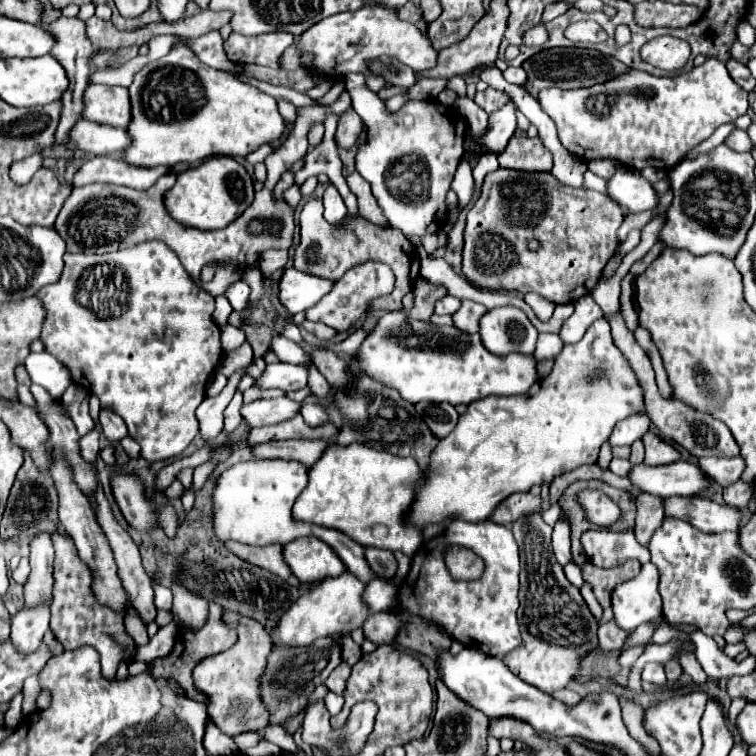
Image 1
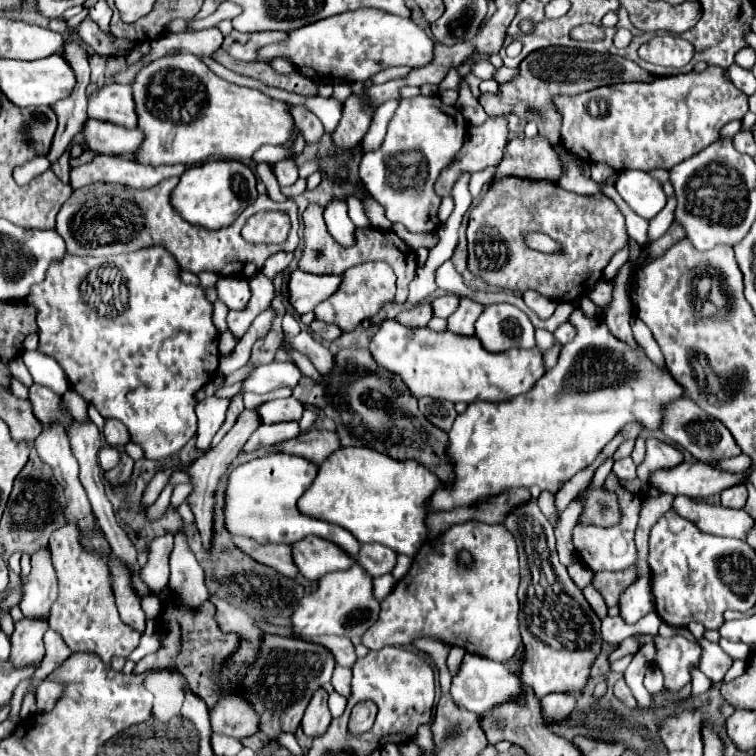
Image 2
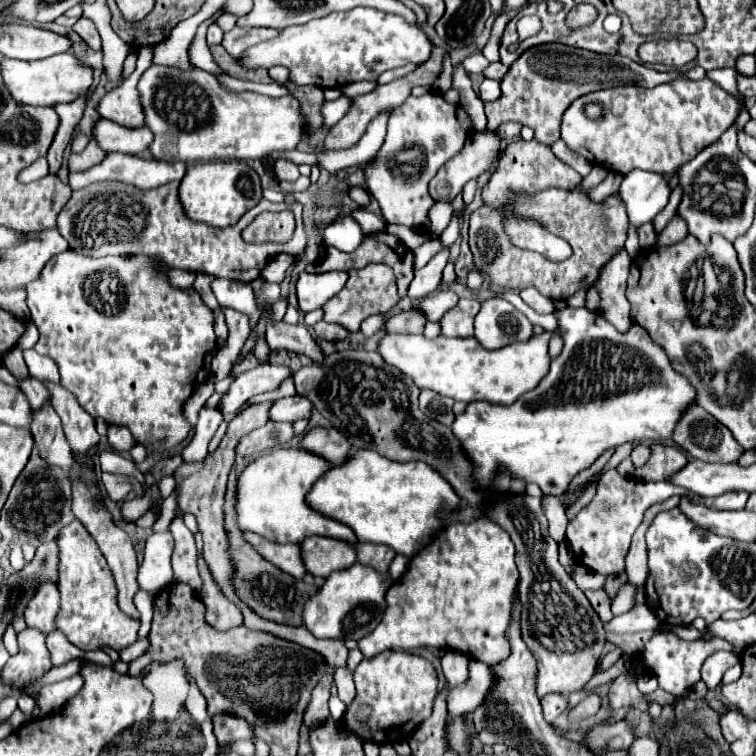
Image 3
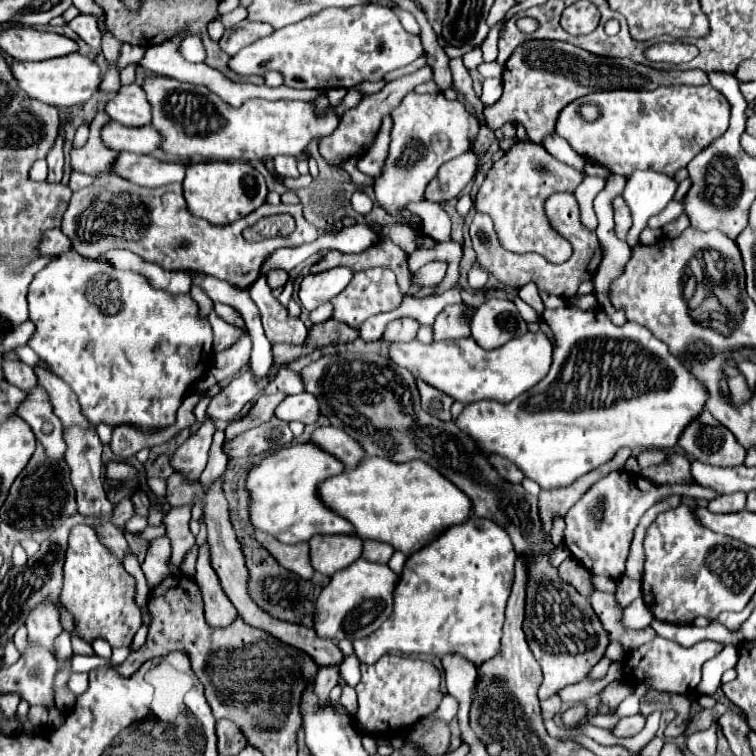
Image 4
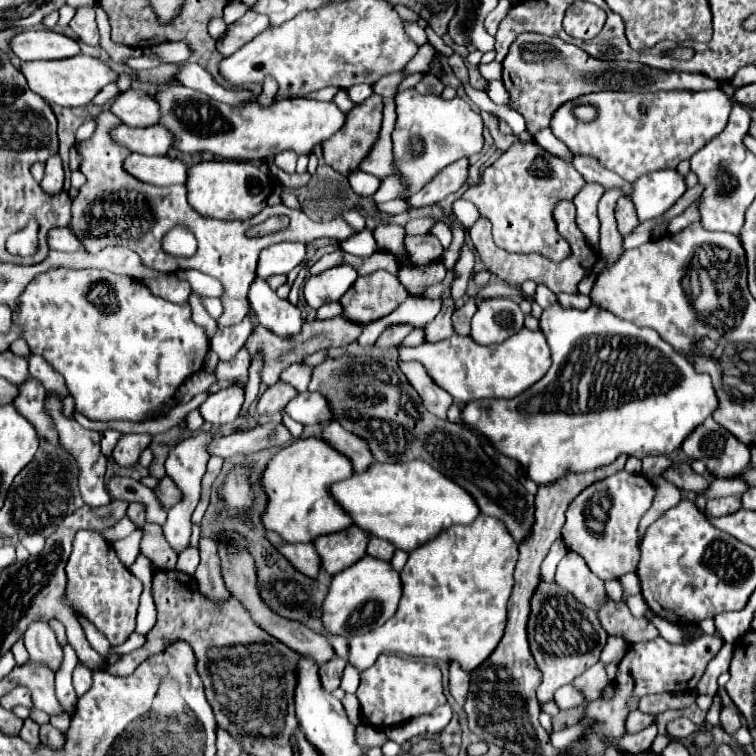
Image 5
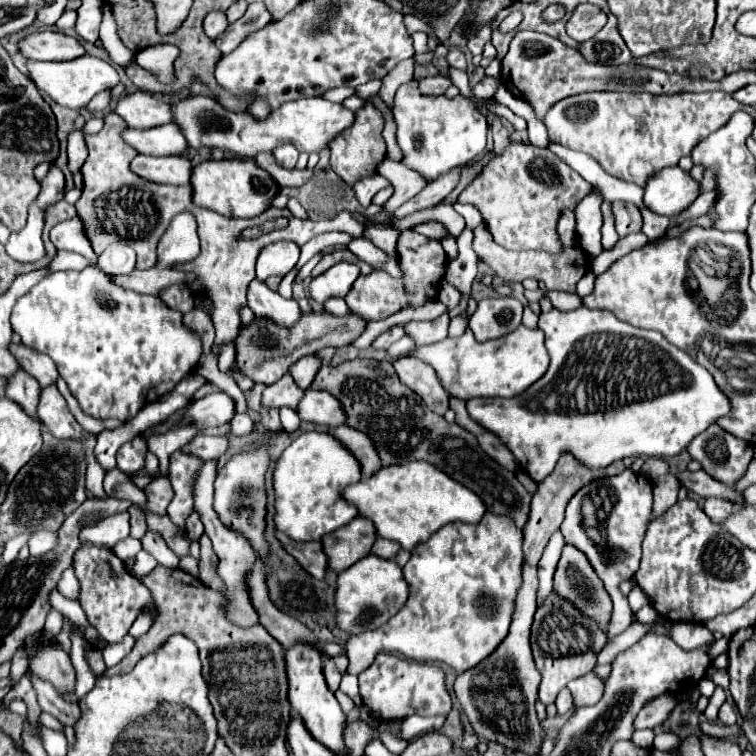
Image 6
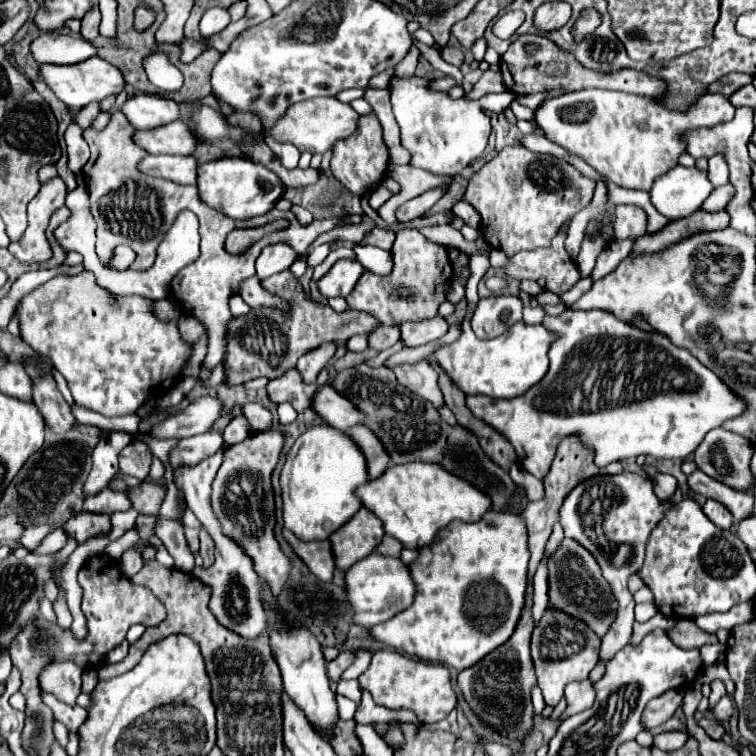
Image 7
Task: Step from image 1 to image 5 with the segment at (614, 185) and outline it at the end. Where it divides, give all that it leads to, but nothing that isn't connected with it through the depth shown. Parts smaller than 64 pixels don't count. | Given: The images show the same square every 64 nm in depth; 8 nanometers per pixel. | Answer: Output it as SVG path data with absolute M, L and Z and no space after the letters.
M658 170L640 176L634 182L632 202L638 210L640 222L658 218L670 210L686 192L686 180L678 170Z

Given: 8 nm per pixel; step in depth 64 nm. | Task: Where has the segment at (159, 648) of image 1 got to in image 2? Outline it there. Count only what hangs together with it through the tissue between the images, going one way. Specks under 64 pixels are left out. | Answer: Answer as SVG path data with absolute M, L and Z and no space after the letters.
M142 634L140 646L136 646L136 650L128 654L128 660L138 662L138 660L142 660L144 656L156 652L158 648L160 648L160 634L152 634L152 636L150 636L150 634Z

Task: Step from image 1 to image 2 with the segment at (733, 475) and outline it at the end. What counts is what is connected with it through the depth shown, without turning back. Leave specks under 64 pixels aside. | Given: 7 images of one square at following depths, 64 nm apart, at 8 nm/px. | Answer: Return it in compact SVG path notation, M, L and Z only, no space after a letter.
M740 454L740 456L736 456L736 458L722 460L722 462L716 462L716 464L718 464L718 466L722 466L722 468L726 468L726 470L734 470L734 472L738 472L738 470L748 468L748 466L752 464L752 458L750 458L750 456L746 456L746 454Z

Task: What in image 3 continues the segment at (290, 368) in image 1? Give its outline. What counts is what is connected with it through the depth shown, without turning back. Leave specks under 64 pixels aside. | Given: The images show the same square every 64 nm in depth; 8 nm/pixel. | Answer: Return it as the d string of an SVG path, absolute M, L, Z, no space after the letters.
M274 364L246 370L244 374L236 376L236 380L230 384L228 392L218 402L218 410L222 412L224 420L229 422L252 396L268 390L276 390L282 378L286 376L292 376L292 372L286 366L274 366Z

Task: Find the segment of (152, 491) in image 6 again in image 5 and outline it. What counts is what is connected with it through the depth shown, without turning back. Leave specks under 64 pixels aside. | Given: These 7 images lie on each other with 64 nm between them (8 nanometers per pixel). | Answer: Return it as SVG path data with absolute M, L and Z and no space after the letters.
M166 476L158 480L158 486L154 488L154 494L158 496L158 500L160 500L160 504L162 504L164 510L168 510L182 496L182 492L178 492L178 488L174 486L174 482L170 482L170 478L166 478Z

